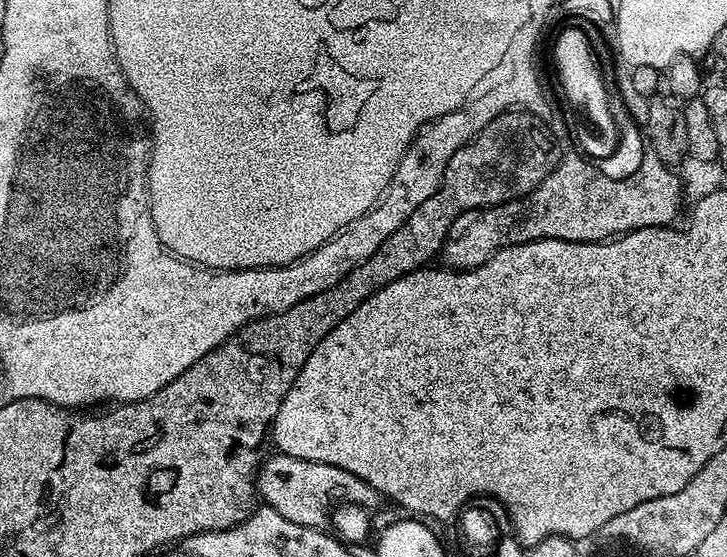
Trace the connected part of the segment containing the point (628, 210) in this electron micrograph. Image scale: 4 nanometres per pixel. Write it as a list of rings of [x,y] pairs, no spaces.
[[[579,151],[568,152],[533,192],[505,204],[462,213],[444,241],[443,263],[449,269],[466,272],[482,266],[498,250],[515,244],[539,240],[595,244],[619,238],[635,228],[663,228],[677,223],[682,201],[680,177],[657,156],[645,155],[625,180],[615,180],[595,167],[599,168]]]

